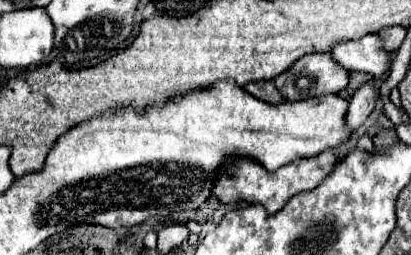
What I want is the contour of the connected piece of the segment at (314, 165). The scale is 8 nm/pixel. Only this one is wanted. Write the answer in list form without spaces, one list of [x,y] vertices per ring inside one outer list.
[[[325,150],[313,158],[297,158],[295,162],[285,164],[275,172],[267,172],[253,158],[245,158],[245,156],[225,158],[225,164],[217,172],[217,190],[213,190],[211,196],[223,204],[233,204],[241,200],[247,204],[263,204],[269,214],[275,214],[285,206],[285,202],[291,196],[319,186],[323,178],[329,174],[329,170],[333,170],[335,164],[337,164],[335,150]]]

